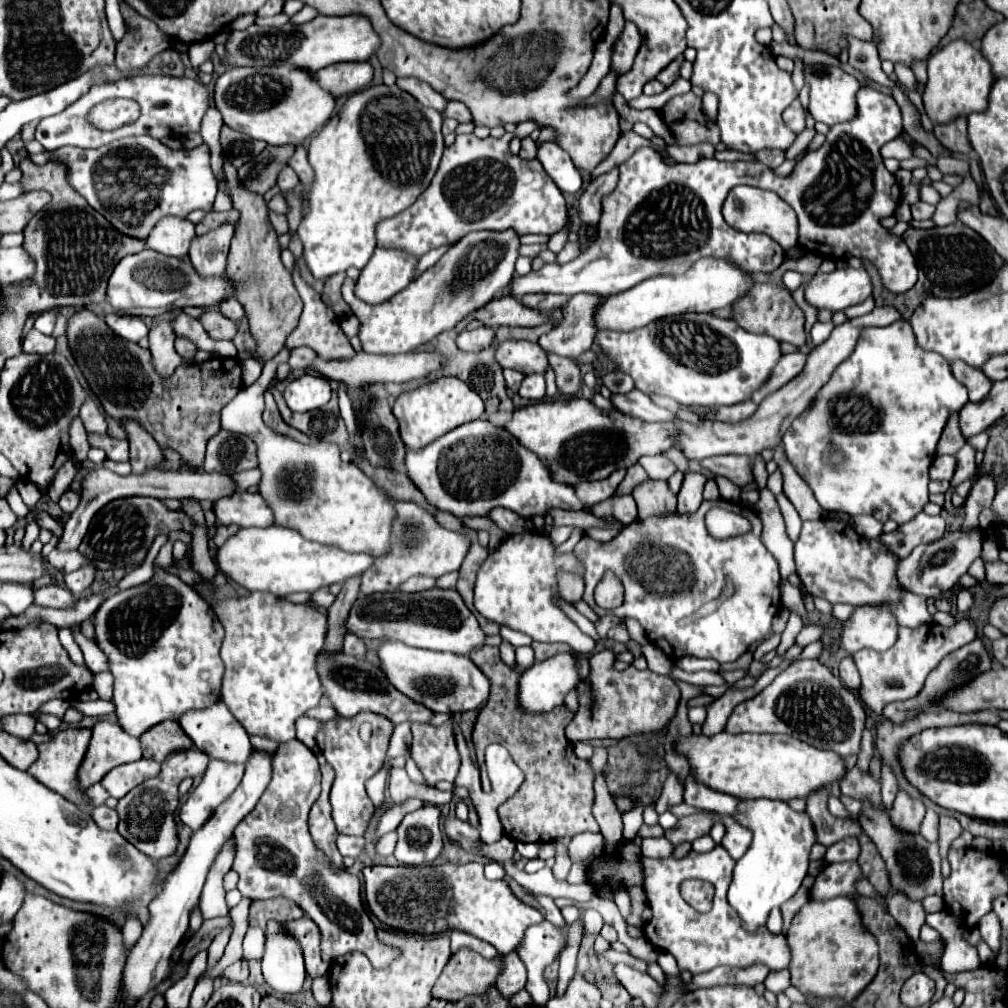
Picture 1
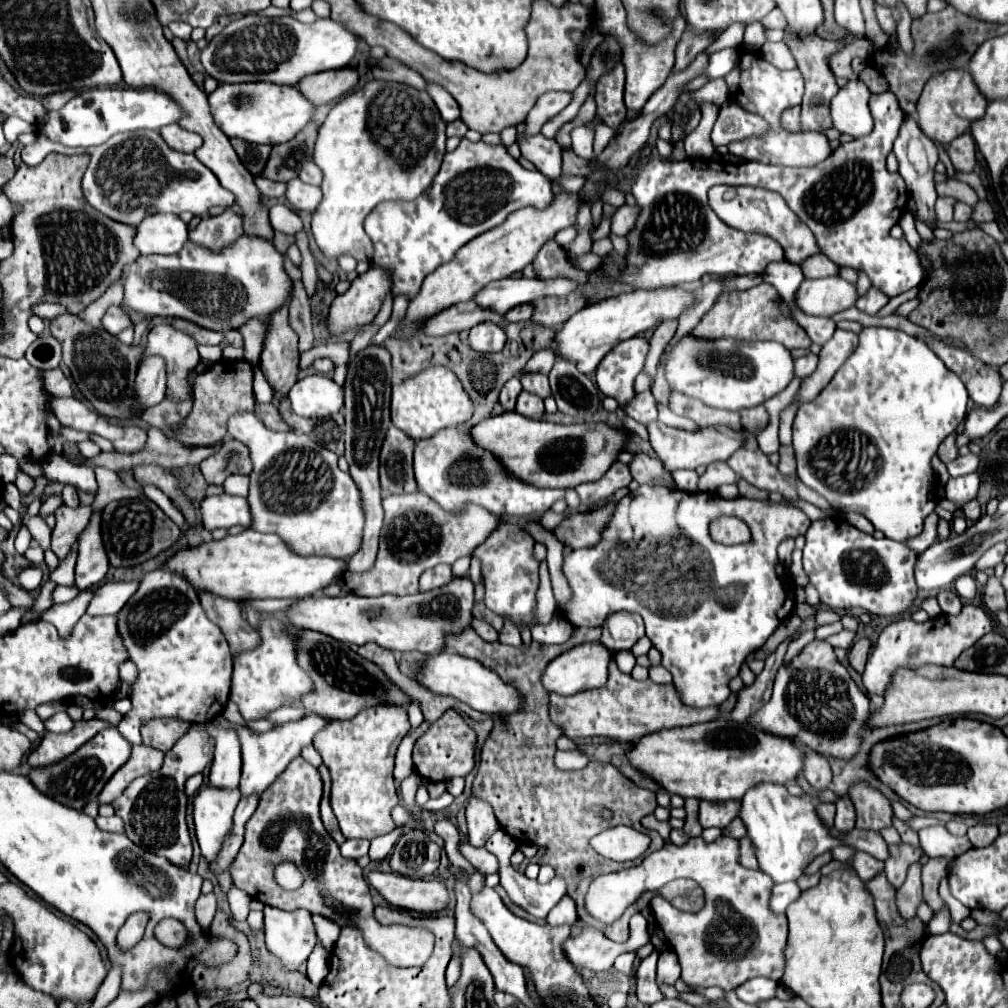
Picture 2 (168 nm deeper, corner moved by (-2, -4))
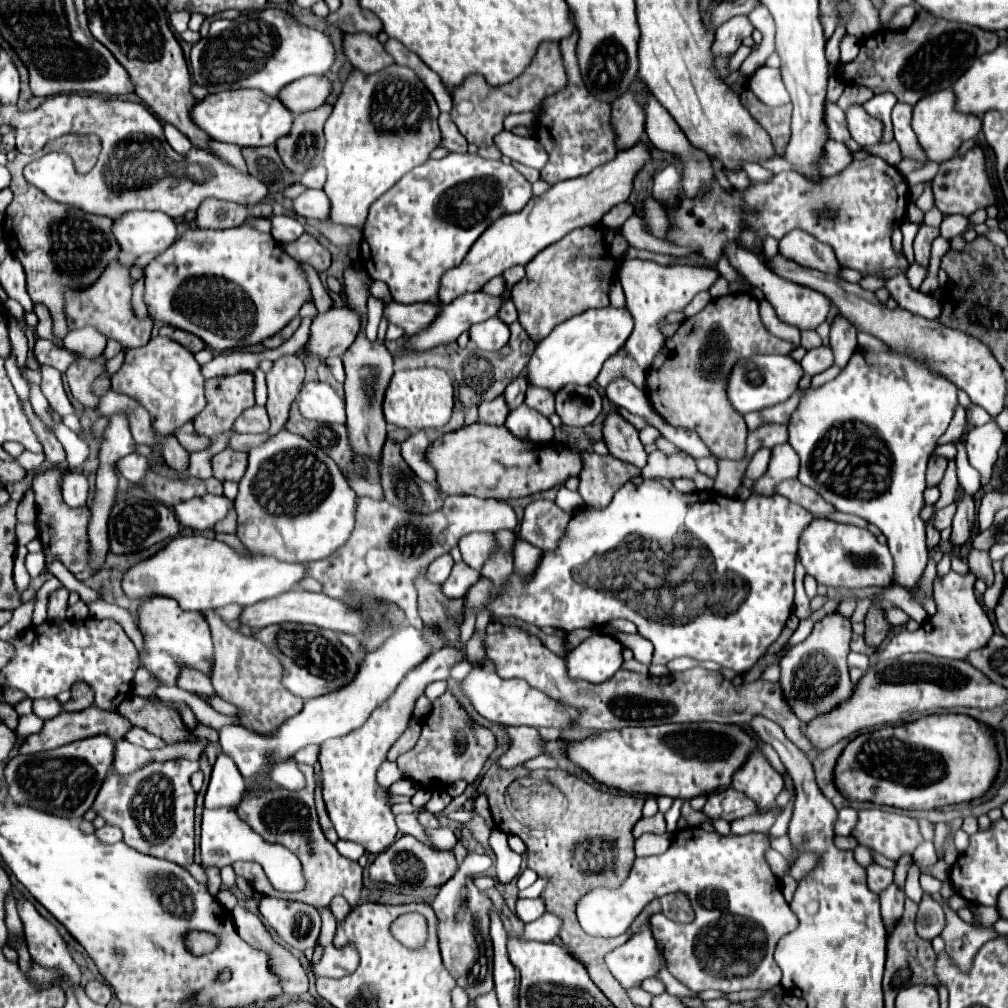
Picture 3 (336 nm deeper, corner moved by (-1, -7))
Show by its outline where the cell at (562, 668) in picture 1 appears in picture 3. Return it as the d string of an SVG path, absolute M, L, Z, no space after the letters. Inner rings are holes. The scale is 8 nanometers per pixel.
M593 634L567 656L567 670L571 678L583 678L599 684L609 680L623 664L623 644L607 634Z

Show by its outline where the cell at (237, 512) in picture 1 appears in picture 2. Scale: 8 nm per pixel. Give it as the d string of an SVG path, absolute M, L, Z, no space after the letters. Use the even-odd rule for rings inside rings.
M226 493L216 497L206 497L200 505L200 517L204 521L204 529L208 531L230 529L234 525L242 527L252 525L252 513L248 501L244 497L232 497Z

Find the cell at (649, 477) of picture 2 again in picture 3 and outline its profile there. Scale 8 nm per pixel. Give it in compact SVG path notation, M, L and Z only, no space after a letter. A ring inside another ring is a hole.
M609 412L603 420L603 442L615 458L639 468L647 464L647 452L639 440L639 430L617 412Z

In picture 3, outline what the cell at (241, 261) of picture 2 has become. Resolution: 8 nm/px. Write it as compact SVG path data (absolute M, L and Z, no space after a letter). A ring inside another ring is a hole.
M249 224L229 230L187 230L145 268L145 304L149 316L199 336L211 350L219 352L261 344L261 340L281 332L299 314L301 306L311 300L307 274L301 264L271 234L263 234Z

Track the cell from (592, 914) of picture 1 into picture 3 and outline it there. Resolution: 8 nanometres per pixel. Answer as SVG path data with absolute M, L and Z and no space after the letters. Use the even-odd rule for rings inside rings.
M643 926L627 944L607 954L607 968L627 990L641 986L647 978L655 978L663 966L665 958L657 950L649 926Z

